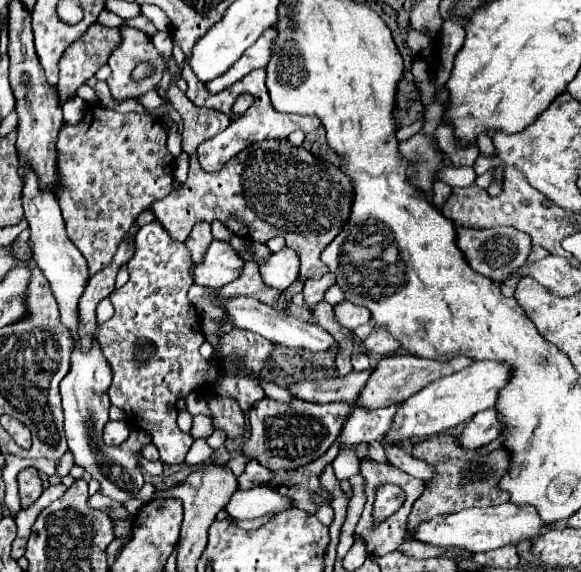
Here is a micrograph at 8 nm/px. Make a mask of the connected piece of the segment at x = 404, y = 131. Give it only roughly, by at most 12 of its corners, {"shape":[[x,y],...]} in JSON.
{"shape":[[419,118],[409,126],[402,127],[396,134],[399,142],[408,140],[418,133],[425,123]]}

